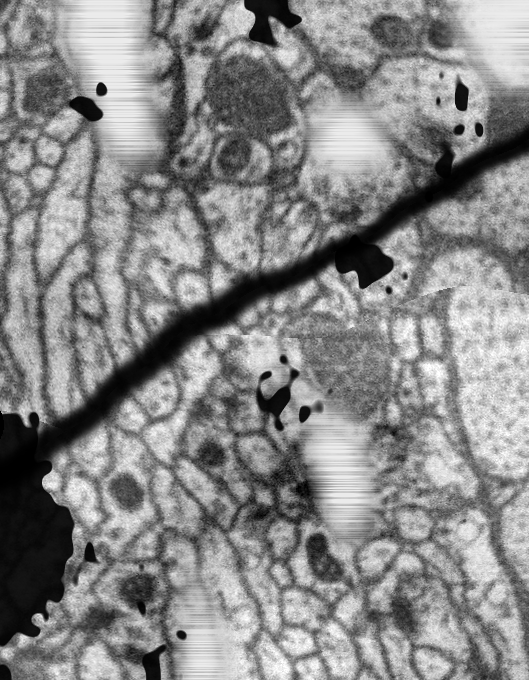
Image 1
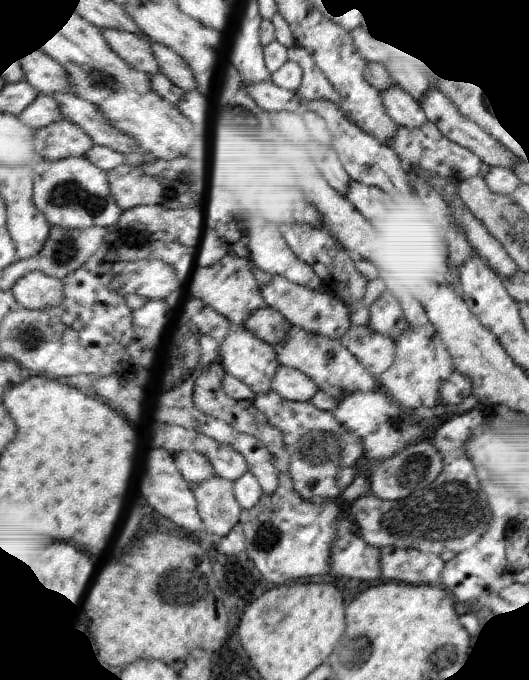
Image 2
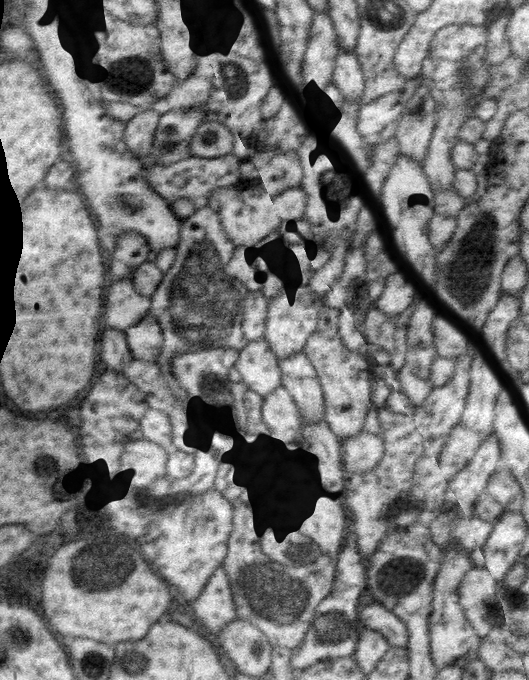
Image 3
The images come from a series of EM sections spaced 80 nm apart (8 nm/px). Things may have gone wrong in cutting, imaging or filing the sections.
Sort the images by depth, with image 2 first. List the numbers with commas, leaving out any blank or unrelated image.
2, 1, 3

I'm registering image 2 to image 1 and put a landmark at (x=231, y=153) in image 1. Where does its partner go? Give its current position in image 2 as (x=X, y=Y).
(x=419, y=471)

